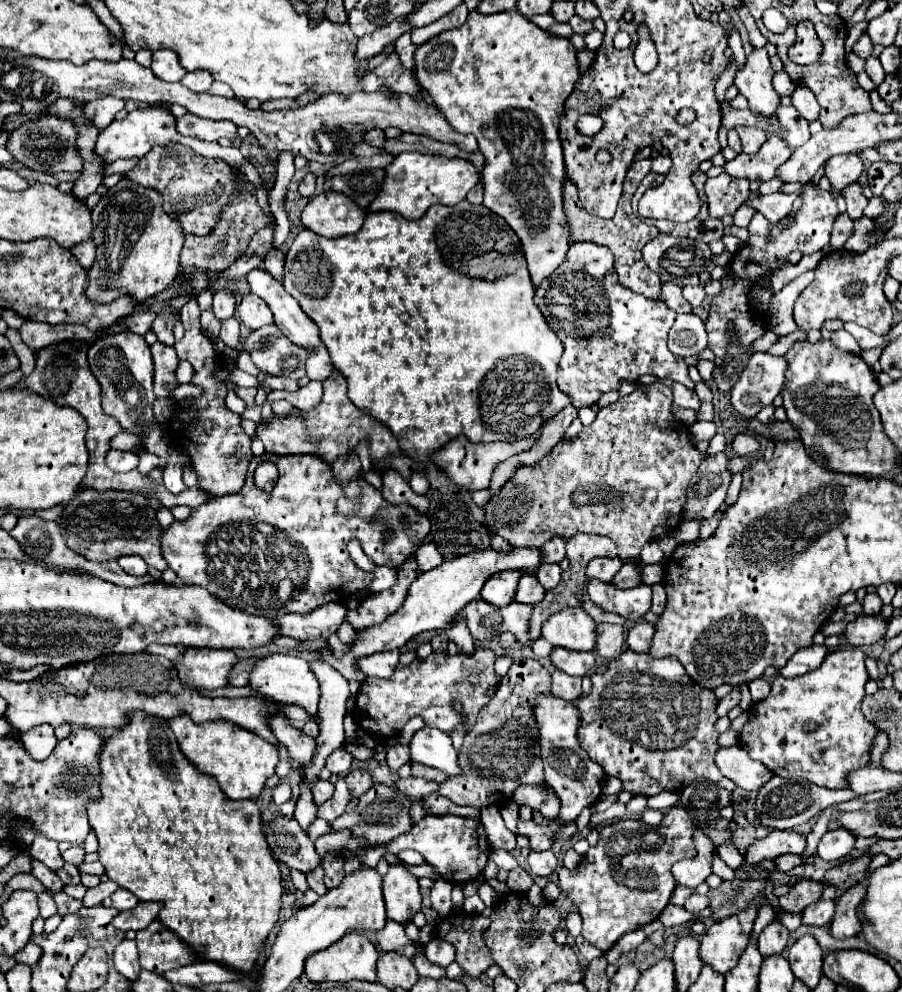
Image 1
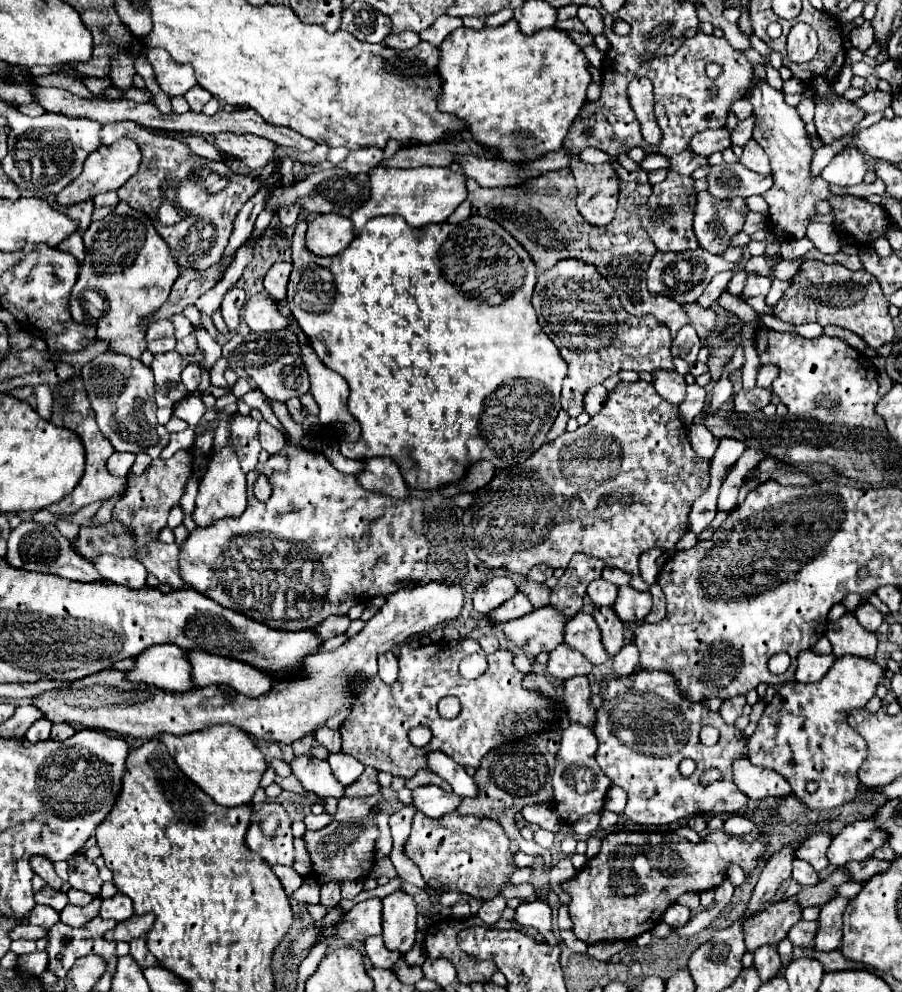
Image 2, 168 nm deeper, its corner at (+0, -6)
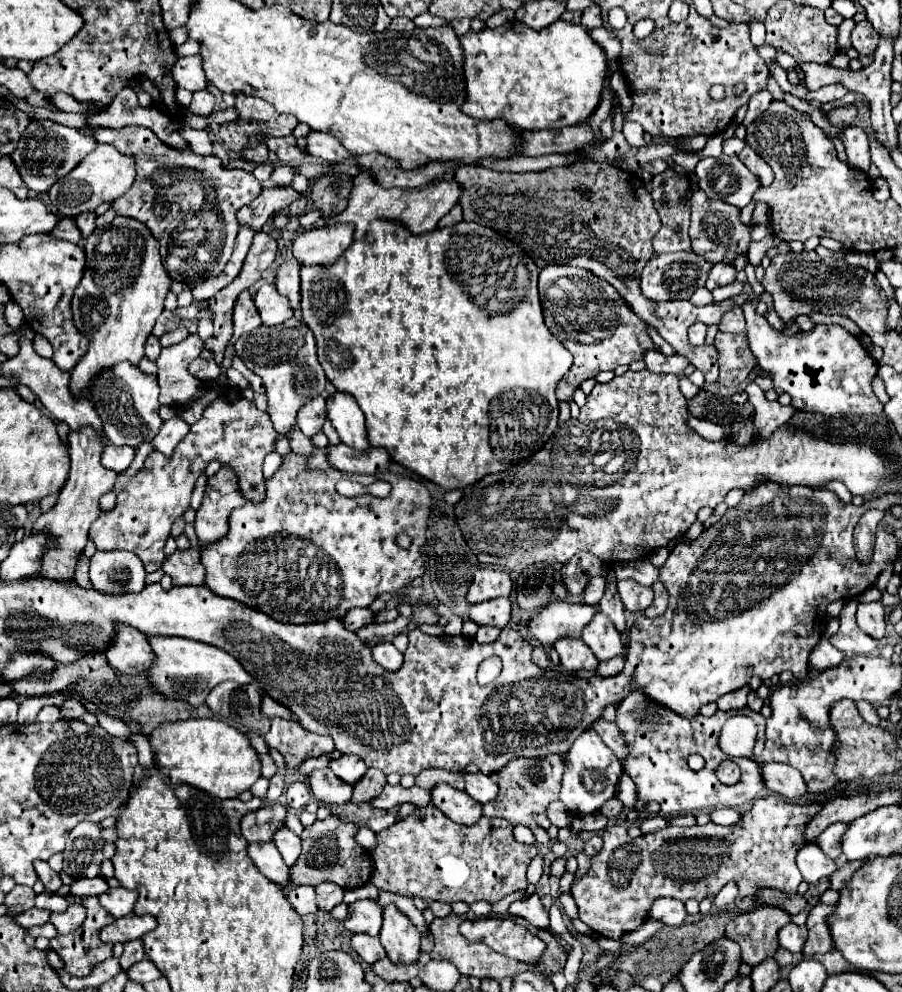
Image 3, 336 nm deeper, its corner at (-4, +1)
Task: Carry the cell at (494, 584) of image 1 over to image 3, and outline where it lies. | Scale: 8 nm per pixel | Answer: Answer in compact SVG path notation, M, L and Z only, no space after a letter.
M477 569L475 579L467 591L467 601L475 605L497 597L507 597L511 591L513 591L513 581L509 573L501 569Z

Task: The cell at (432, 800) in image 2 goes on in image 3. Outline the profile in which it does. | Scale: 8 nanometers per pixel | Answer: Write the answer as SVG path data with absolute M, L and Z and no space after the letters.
M445 783L437 785L433 791L433 805L439 807L451 821L461 825L473 825L483 815L483 805L469 797L465 791L449 787Z

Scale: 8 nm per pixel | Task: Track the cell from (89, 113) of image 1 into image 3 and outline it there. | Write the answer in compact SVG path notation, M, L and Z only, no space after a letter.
M33 121L29 125L29 133L25 133L19 141L17 151L11 155L13 163L17 165L25 185L35 193L47 193L53 183L63 179L67 173L71 173L79 161L91 153L97 147L97 141L91 137L85 137L77 129L59 125L55 121Z

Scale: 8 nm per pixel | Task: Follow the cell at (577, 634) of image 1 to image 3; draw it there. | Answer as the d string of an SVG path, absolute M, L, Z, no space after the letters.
M597 611L593 621L583 629L583 641L591 647L599 661L607 661L617 655L625 657L627 653L621 633L613 627L613 621L601 611Z

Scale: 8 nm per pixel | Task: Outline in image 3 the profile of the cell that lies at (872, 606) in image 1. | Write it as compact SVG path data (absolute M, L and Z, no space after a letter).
M861 603L857 609L857 625L873 639L885 635L885 607L881 603Z

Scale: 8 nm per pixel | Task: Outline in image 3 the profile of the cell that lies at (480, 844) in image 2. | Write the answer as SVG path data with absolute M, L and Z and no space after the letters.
M429 805L415 809L405 819L377 833L377 845L371 849L371 883L379 891L391 891L427 901L487 901L497 903L509 893L527 889L527 867L537 855L535 845L517 843L513 825L505 819L481 817L477 825L457 825L441 809Z

